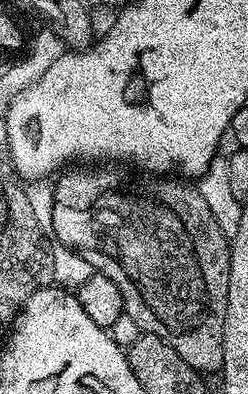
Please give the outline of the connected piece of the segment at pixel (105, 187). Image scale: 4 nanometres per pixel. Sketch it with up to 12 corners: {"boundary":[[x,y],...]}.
{"boundary":[[65,169],[49,223],[125,314],[223,365],[229,239],[192,182]]}

